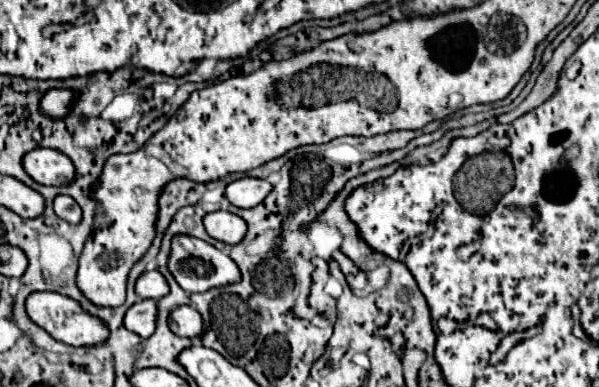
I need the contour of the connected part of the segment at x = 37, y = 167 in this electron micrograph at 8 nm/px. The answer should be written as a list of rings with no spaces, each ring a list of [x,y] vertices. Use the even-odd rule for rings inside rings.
[[[33,148],[23,156],[23,168],[35,182],[51,186],[65,186],[75,176],[73,162],[53,148]]]

